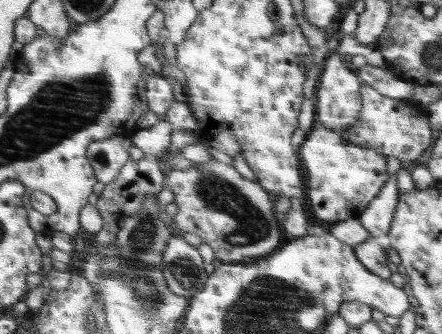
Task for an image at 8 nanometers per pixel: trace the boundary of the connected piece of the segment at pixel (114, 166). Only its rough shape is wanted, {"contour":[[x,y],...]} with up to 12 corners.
{"contour":[[130,138],[95,141],[88,157],[100,182],[115,179],[130,159]]}

